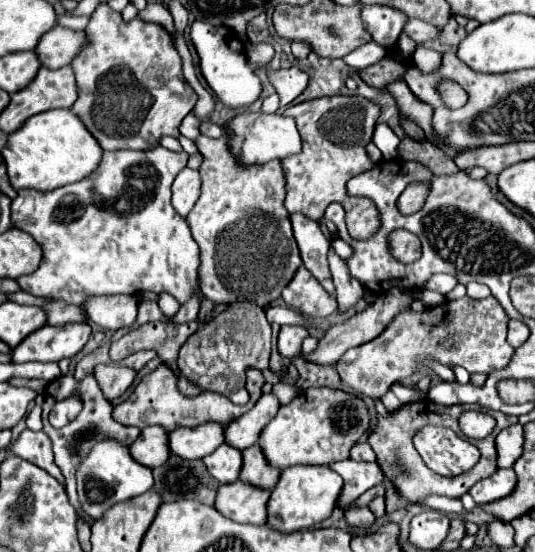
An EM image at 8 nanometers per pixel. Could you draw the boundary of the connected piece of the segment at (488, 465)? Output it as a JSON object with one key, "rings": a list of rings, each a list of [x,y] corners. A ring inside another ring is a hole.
{"rings":[[[422,402],[422,404],[406,404],[406,406],[398,408],[398,410],[394,410],[394,412],[388,412],[386,416],[380,416],[380,414],[378,414],[376,426],[370,428],[368,442],[370,442],[372,450],[376,452],[376,462],[378,462],[380,470],[382,470],[384,476],[394,484],[394,488],[396,488],[396,492],[398,492],[400,498],[404,498],[404,500],[408,500],[408,502],[418,502],[418,500],[422,500],[422,498],[426,498],[426,496],[432,496],[432,494],[448,496],[448,498],[460,498],[460,496],[466,494],[476,482],[480,482],[480,480],[492,476],[492,474],[498,470],[498,466],[496,466],[494,438],[496,438],[496,434],[498,434],[502,428],[506,428],[506,426],[518,422],[516,416],[508,416],[508,414],[504,414],[504,412],[494,412],[494,410],[480,408],[482,412],[492,414],[492,416],[496,418],[496,428],[494,428],[494,432],[492,432],[490,436],[486,436],[484,440],[472,440],[472,444],[480,450],[482,456],[480,456],[480,462],[478,462],[472,470],[468,470],[468,472],[464,472],[464,474],[458,474],[458,476],[442,476],[442,474],[436,474],[434,470],[430,470],[430,468],[424,464],[422,456],[420,456],[418,450],[414,448],[412,436],[414,436],[416,430],[420,430],[420,428],[426,426],[426,424],[436,424],[436,426],[440,426],[440,424],[446,426],[446,424],[448,424],[452,430],[456,430],[456,434],[462,434],[462,430],[458,428],[458,418],[460,418],[460,414],[462,414],[464,410],[466,410],[466,406],[434,406],[434,408],[430,410],[430,404],[428,404],[428,402]]]}

